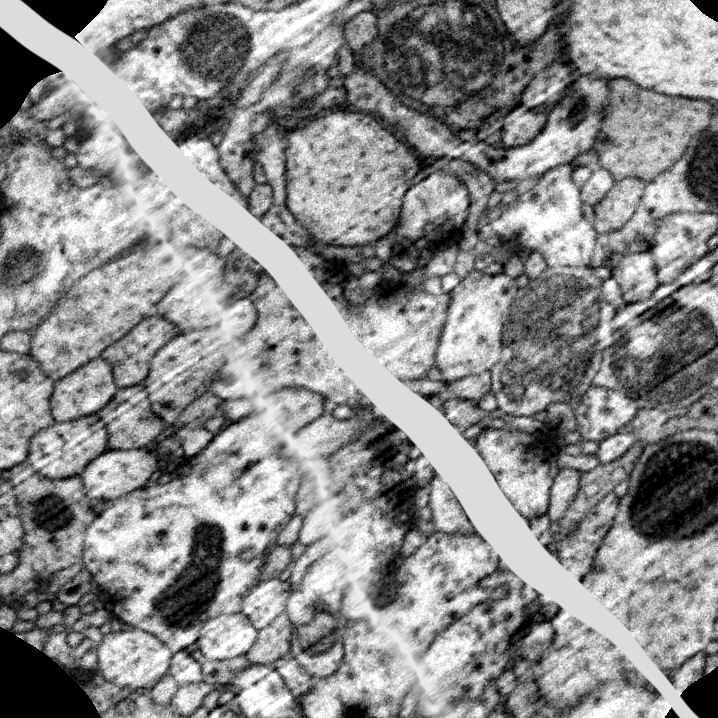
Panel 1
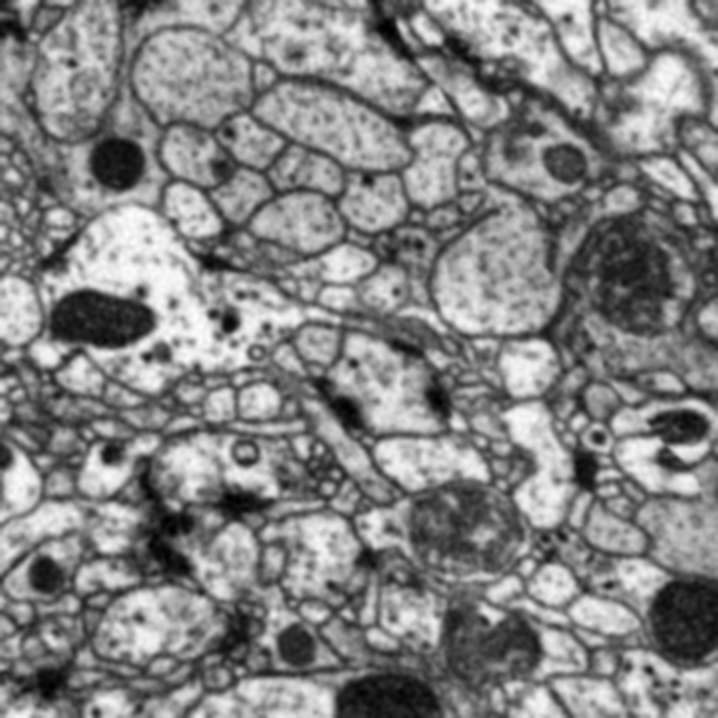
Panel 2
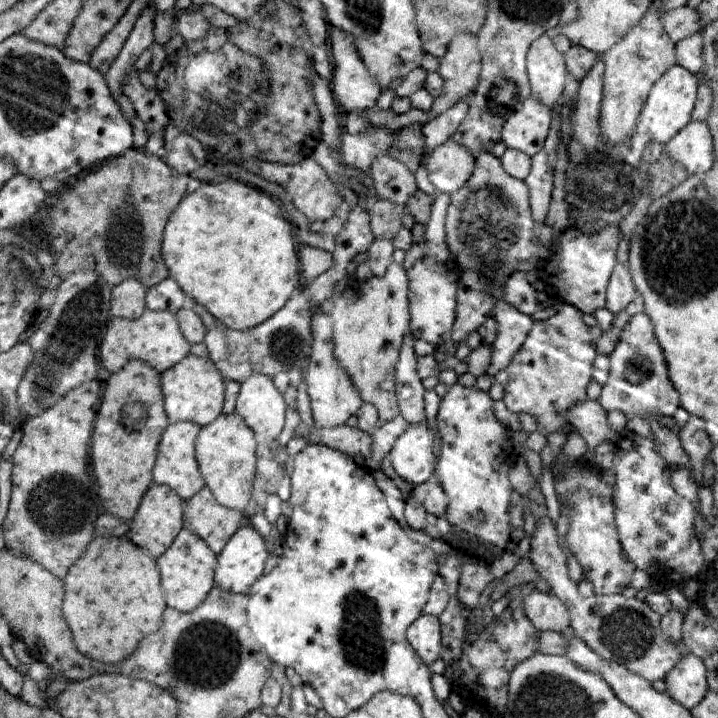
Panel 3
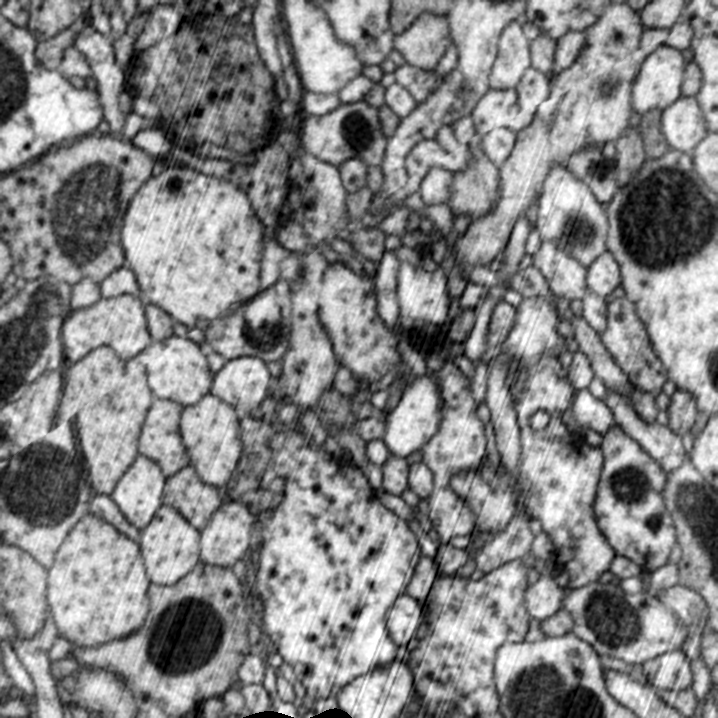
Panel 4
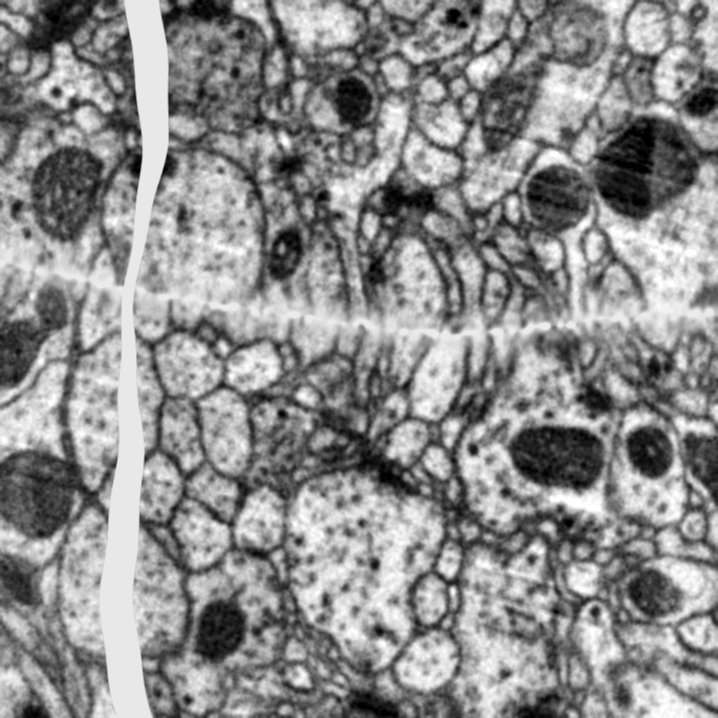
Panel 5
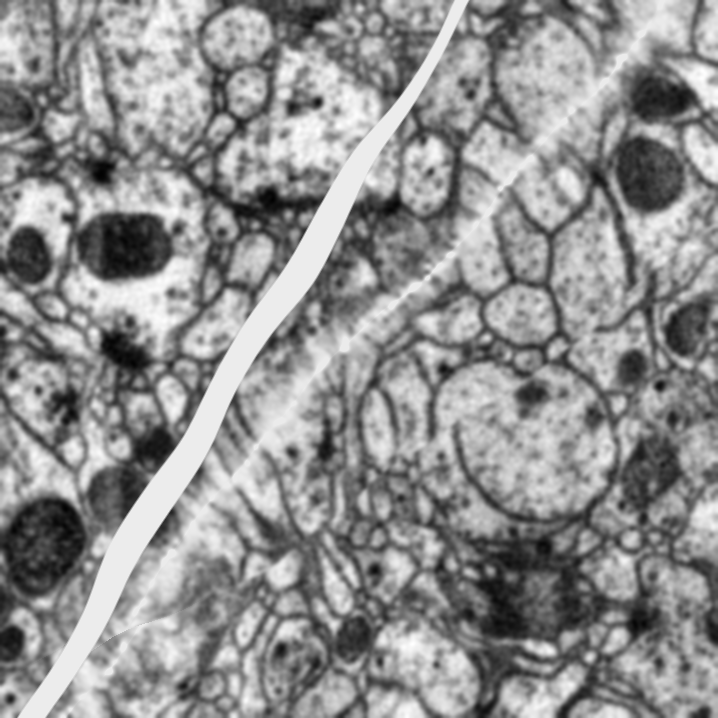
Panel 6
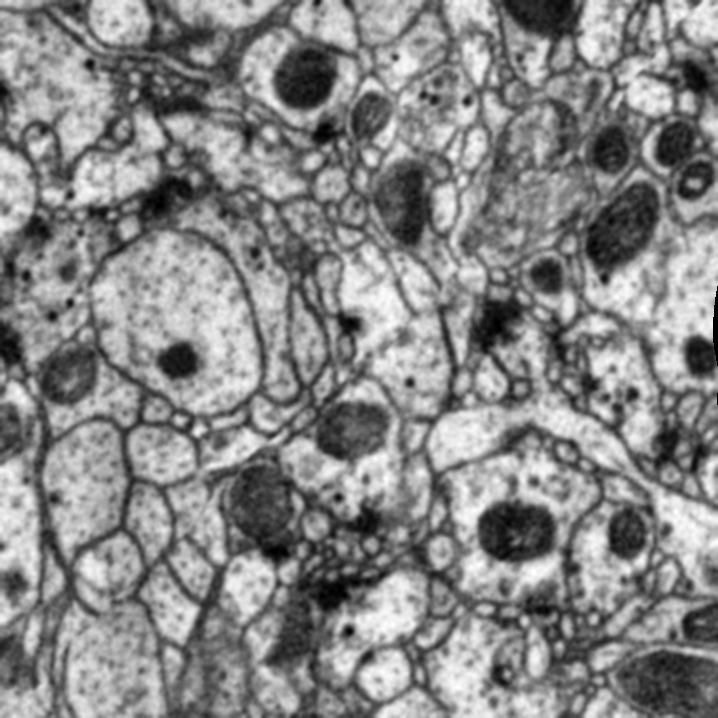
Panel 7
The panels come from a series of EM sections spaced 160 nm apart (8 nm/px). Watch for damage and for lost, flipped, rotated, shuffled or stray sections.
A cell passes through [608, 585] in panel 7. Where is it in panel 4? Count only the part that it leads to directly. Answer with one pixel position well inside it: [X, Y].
[631, 513]

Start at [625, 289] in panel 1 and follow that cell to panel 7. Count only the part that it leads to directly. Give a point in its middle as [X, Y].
[478, 140]

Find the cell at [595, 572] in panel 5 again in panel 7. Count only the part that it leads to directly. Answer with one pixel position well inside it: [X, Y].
[604, 656]

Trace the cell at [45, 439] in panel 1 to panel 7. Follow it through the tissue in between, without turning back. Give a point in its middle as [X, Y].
[177, 615]

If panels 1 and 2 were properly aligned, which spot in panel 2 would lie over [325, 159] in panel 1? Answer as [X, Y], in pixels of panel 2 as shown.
[512, 254]

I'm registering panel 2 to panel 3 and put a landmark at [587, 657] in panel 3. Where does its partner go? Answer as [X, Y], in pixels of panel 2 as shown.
[27, 530]

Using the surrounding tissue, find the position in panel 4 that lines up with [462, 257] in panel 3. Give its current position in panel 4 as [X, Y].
[447, 237]

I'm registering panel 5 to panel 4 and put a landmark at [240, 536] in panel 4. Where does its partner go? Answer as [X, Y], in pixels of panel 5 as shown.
[265, 525]

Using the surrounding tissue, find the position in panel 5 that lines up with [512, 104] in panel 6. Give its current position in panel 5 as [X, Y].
[178, 581]

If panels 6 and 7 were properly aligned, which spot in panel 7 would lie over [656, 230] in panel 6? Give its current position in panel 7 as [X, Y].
[12, 525]

